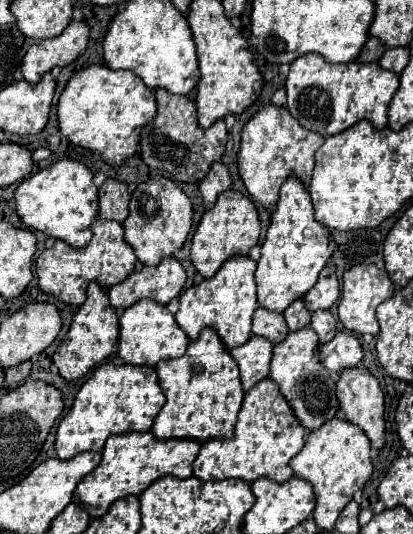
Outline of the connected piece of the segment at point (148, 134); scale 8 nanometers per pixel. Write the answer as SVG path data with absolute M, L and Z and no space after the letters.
M157 89L155 97L159 105L157 117L141 133L143 163L147 167L165 171L171 179L181 183L201 181L209 173L211 165L219 161L225 151L225 143L227 143L225 121L217 121L209 129L201 129L197 123L197 109L187 97L167 93L165 89Z

